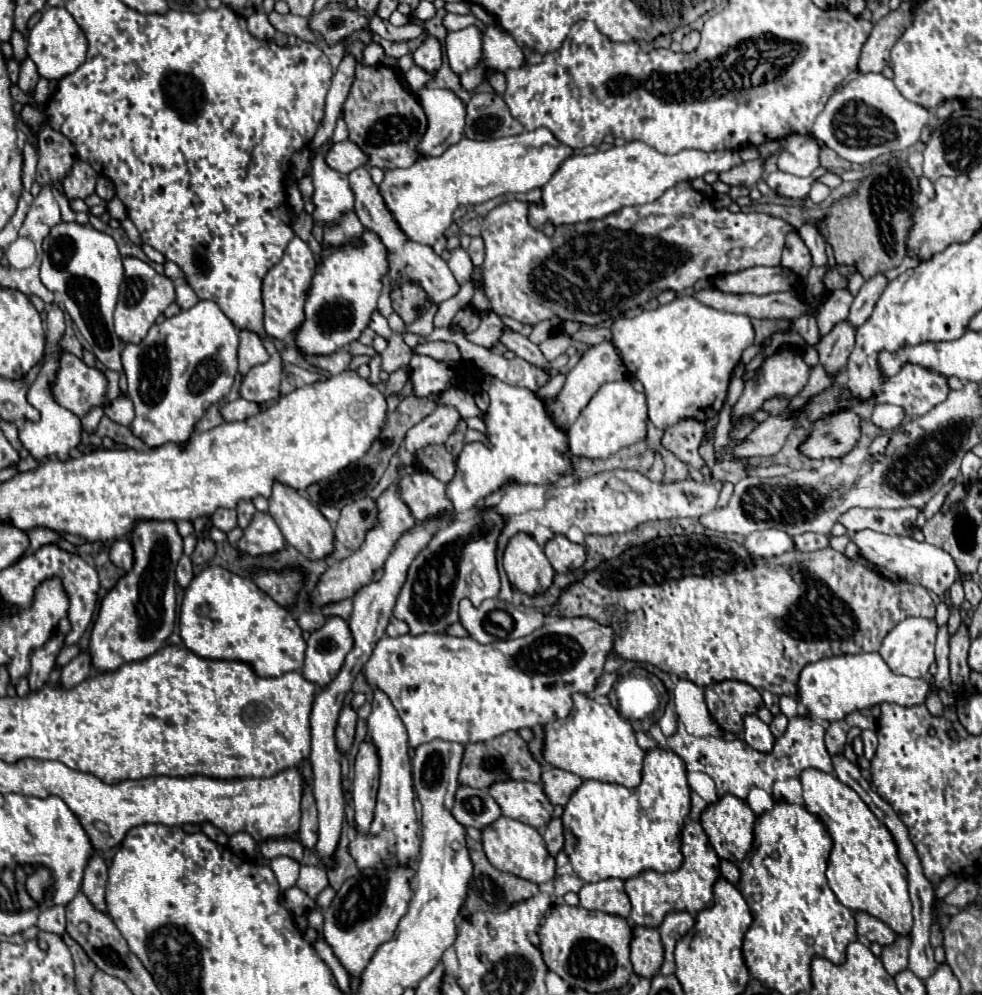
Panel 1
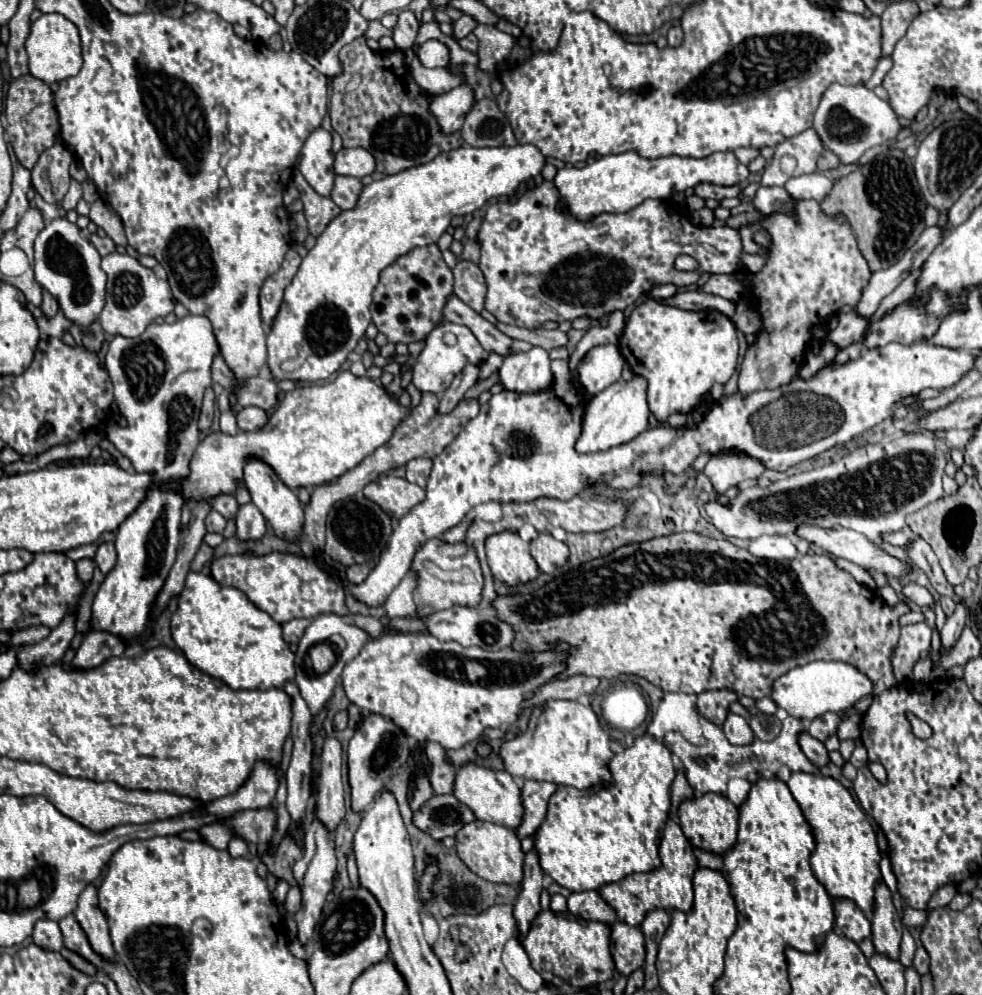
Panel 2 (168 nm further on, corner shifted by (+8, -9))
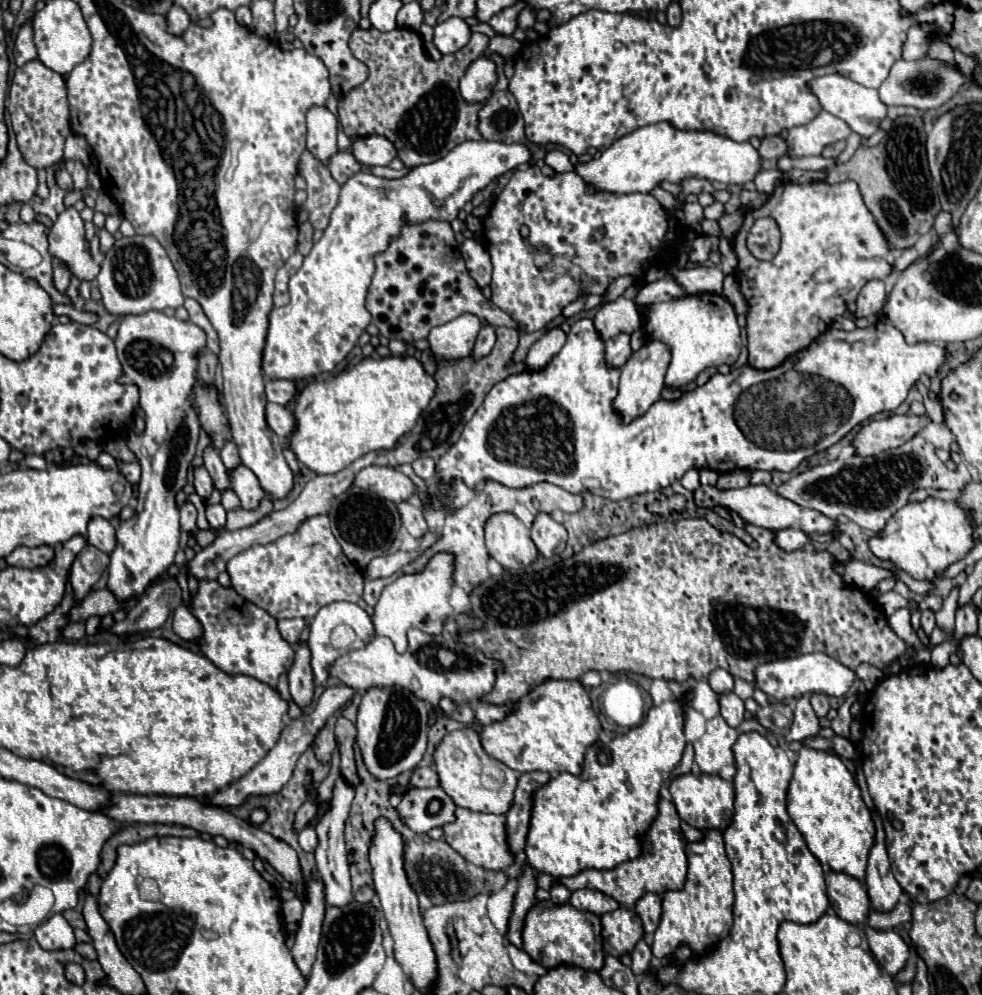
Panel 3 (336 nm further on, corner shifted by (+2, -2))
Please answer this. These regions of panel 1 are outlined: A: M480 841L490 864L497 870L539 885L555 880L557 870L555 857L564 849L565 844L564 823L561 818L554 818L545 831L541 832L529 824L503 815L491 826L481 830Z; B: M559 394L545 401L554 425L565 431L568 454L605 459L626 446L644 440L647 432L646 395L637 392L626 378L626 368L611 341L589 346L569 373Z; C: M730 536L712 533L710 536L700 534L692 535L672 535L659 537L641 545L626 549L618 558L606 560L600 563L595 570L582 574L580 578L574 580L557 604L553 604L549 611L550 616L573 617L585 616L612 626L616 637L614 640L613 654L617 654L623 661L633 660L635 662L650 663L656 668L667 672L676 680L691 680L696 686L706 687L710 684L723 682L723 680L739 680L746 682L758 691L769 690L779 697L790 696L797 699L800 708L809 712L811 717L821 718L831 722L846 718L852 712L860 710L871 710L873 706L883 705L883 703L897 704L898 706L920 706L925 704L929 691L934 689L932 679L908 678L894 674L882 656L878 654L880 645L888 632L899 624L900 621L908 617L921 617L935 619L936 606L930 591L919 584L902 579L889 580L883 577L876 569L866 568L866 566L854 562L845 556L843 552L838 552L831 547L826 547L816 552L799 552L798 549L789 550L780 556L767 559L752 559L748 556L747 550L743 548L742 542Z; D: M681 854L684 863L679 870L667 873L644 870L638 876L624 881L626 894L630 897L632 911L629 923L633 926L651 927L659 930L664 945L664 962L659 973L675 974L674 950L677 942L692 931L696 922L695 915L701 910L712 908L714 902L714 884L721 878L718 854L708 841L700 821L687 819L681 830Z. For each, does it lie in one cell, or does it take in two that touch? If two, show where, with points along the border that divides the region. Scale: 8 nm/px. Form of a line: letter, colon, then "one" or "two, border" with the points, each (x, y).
A: two, border (542, 832), (544, 845), (554, 857)
B: two, border (626, 378), (606, 381), (591, 396), (566, 431)
C: two, border (877, 653), (874, 651), (836, 654), (809, 662), (797, 675), (796, 688), (798, 699)
D: two, border (694, 915), (687, 911), (672, 911), (657, 928)

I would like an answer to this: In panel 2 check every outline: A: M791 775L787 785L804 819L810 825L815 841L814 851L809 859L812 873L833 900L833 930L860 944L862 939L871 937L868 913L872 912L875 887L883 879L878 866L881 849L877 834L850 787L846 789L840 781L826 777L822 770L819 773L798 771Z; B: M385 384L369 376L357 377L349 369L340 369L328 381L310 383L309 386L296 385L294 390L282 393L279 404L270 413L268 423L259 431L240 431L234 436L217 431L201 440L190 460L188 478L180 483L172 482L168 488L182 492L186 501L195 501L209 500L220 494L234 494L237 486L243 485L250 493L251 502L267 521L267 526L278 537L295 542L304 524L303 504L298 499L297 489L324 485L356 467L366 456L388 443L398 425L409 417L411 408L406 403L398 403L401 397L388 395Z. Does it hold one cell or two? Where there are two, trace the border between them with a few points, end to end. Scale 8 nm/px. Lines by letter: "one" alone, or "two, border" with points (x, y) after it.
A: two, border (833, 900), (842, 897), (849, 898), (867, 914)
B: two, border (243, 484), (243, 464), (249, 457), (254, 456), (263, 460), (285, 484), (296, 492)

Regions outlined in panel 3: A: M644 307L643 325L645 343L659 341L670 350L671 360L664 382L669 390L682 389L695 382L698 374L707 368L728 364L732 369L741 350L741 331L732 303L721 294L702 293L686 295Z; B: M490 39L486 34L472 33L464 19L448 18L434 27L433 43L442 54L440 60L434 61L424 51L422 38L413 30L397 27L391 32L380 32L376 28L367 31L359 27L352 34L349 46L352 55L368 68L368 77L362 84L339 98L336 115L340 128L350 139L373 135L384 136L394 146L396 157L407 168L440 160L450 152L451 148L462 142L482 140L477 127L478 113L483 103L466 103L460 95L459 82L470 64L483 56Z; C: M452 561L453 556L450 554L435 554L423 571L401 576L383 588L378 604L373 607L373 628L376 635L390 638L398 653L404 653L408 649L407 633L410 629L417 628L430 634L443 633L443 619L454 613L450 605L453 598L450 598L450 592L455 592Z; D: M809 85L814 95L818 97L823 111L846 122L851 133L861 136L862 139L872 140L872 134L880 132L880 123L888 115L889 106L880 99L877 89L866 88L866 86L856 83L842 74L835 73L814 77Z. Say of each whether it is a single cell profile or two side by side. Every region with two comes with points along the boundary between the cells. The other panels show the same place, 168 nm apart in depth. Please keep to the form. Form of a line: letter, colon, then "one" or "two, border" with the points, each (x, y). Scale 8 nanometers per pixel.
A: one
B: two, border (473, 33), (462, 47), (442, 55)
C: one
D: one

